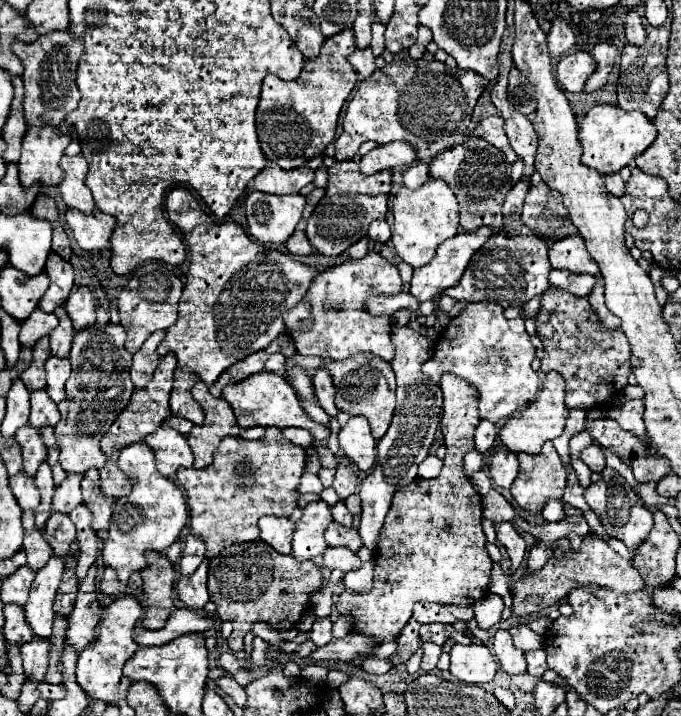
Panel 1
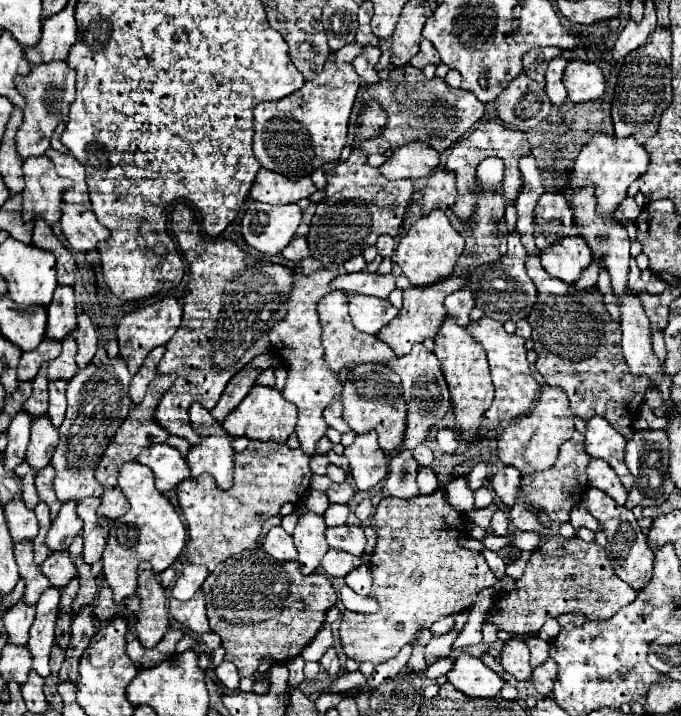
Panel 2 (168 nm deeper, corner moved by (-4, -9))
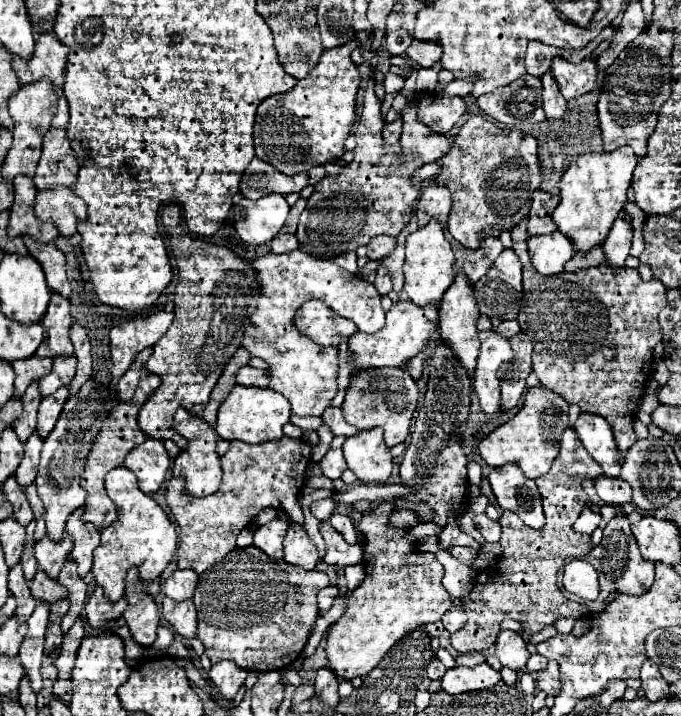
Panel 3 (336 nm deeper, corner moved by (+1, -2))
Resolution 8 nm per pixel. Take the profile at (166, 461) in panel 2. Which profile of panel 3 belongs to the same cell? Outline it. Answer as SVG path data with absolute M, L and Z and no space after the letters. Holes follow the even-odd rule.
M146 438L146 442L134 446L128 452L124 466L138 476L140 490L144 490L146 494L154 494L166 480L168 470L172 466L172 458L168 456L162 440Z

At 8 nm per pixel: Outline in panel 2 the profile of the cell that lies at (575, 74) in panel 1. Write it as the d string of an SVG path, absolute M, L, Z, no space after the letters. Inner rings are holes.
M569 61L563 73L563 85L567 87L569 99L573 103L583 103L603 95L605 77L595 63Z

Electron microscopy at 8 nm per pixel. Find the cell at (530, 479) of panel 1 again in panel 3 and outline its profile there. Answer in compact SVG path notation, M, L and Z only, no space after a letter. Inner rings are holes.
M568 426L560 438L560 452L552 462L550 470L536 478L536 486L542 492L542 504L546 514L546 526L542 530L532 530L514 512L502 512L502 560L490 570L490 578L476 578L470 596L464 600L464 610L468 614L466 626L450 636L450 644L460 652L486 650L496 642L498 626L504 618L512 618L526 624L530 634L542 630L546 624L554 624L558 616L586 618L588 608L574 600L560 584L564 566L576 558L586 556L592 550L590 534L574 532L572 524L586 506L586 492L582 480L592 480L602 474L602 468L586 454L582 442L578 442L576 430Z

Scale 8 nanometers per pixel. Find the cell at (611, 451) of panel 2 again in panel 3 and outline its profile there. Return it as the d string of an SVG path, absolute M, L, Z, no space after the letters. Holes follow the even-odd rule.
M582 412L574 424L574 430L576 430L582 446L588 450L588 454L602 466L604 474L620 476L620 470L622 470L620 450L616 446L614 430L606 422L606 418L598 416L598 414Z

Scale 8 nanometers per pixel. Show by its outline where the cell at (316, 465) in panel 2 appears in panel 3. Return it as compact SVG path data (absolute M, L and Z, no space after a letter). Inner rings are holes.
M328 450L324 454L324 458L318 462L318 466L322 468L324 476L328 476L332 480L340 478L342 472L344 472L344 468L346 468L346 460L342 456L342 450Z

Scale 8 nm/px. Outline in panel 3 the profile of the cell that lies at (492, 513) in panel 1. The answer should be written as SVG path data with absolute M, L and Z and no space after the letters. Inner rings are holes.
M476 514L474 524L488 542L498 542L500 540L500 524L496 520L490 520L486 514Z

